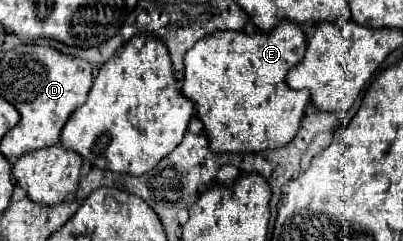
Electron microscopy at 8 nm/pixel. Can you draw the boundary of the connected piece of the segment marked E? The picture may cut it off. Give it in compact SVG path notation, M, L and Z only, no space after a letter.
M281 21L269 33L263 31L255 35L247 35L245 31L211 33L211 37L197 41L197 45L193 45L185 53L185 75L181 93L195 103L197 117L203 121L205 125L203 131L209 137L211 149L215 153L277 149L287 145L295 137L301 125L301 117L305 113L305 105L309 103L309 91L289 89L285 77L289 69L297 65L297 61L301 61L305 47L307 39L301 27L293 21Z

